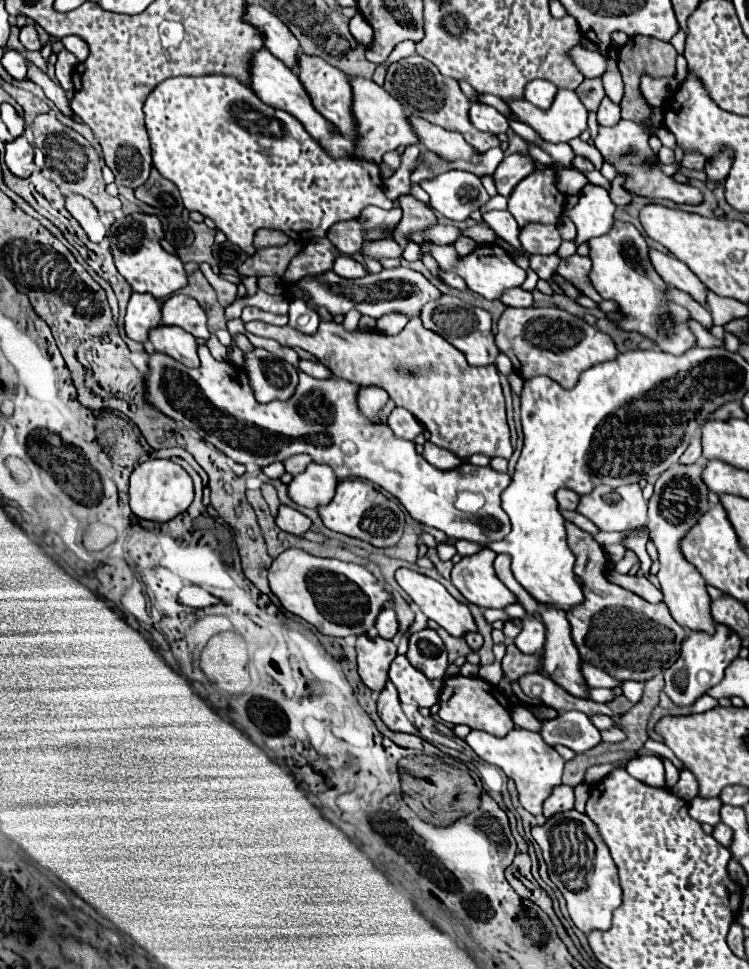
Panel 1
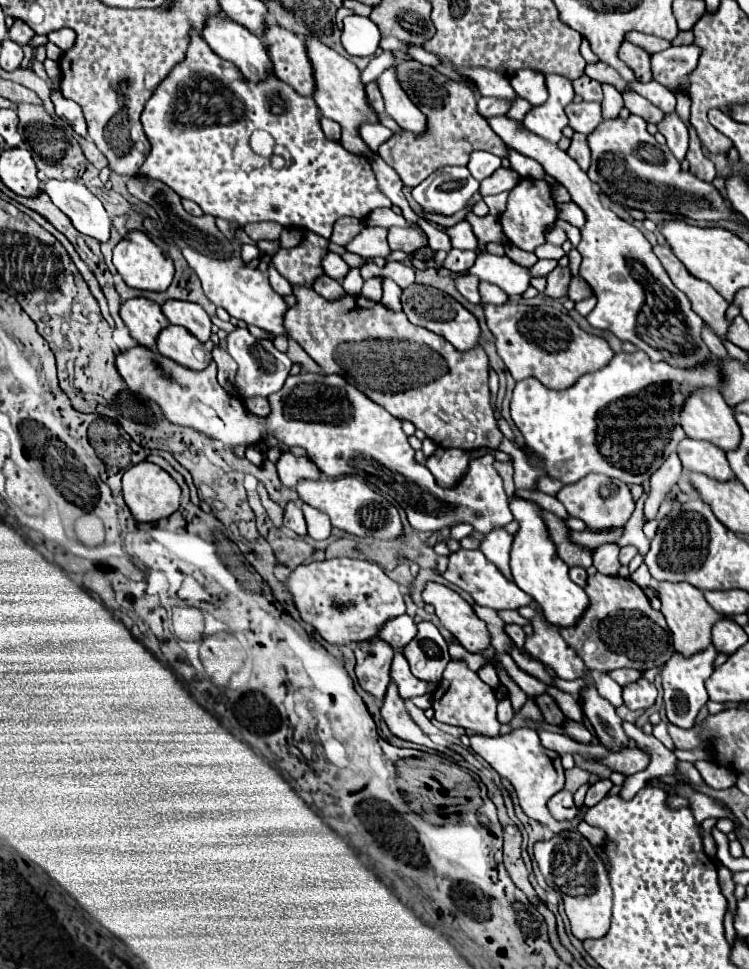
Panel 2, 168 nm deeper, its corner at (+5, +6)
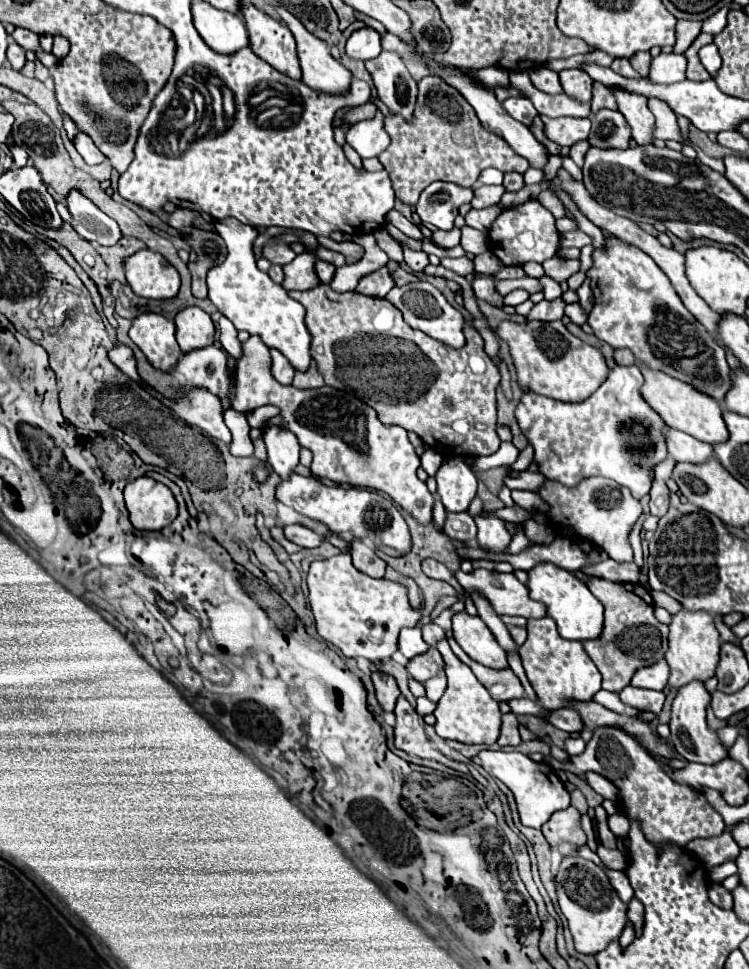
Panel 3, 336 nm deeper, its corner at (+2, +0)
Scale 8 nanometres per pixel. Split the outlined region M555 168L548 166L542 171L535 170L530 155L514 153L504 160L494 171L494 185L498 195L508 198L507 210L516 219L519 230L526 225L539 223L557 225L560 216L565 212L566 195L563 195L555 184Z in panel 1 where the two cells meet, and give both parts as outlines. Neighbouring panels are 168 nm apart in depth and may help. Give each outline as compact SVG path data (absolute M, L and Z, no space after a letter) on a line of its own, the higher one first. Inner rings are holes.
M514 153L505 156L493 175L498 195L509 198L518 183L534 170L533 159L529 154Z
M555 168L534 170L522 179L508 198L507 210L516 219L519 230L539 223L557 225L565 212L566 195L555 184Z

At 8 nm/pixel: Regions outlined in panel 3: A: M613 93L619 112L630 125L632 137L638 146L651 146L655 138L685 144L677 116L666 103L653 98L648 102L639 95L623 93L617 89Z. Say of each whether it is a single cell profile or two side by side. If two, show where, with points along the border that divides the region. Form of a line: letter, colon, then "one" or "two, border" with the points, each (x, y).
A: two, border (649, 102), (649, 111), (654, 118), (655, 137)

